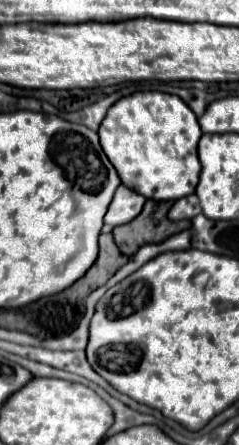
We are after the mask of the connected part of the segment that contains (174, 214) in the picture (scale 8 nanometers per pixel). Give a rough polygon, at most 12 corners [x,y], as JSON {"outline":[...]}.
{"outline":[[187,195],[173,203],[169,219],[193,219],[201,213],[199,197]]}

